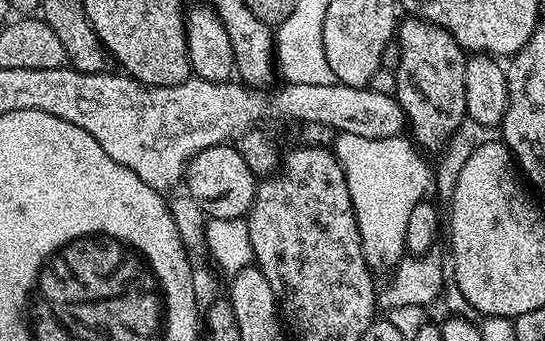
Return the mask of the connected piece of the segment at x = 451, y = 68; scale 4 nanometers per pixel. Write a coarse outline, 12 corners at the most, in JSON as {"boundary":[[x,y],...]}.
{"boundary":[[399,23],[396,103],[439,151],[466,119],[466,51],[438,24]]}

